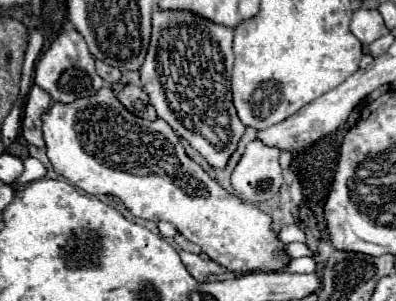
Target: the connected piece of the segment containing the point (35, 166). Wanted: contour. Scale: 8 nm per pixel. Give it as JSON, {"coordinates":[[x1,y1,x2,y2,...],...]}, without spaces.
{"coordinates":[[28,157,26,159,26,171,16,179,16,185,26,185,30,181,36,181,36,179,42,179,44,175,48,173,48,169,34,157]]}

